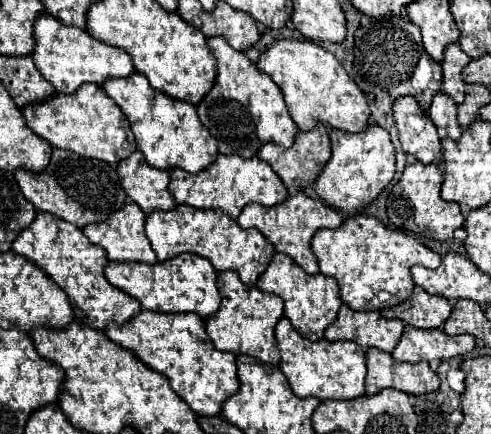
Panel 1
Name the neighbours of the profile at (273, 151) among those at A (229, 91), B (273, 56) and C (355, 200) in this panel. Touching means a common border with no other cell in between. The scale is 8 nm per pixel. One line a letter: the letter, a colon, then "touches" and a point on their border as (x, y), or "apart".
A: touches (278, 144)
B: touches (314, 126)
C: touches (328, 159)

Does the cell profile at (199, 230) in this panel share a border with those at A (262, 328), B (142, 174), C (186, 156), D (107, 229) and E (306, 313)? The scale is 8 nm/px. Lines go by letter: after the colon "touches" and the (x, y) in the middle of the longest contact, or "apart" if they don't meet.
A: touches (238, 276)
B: touches (161, 210)
C: apart
D: touches (149, 240)
E: touches (265, 268)

